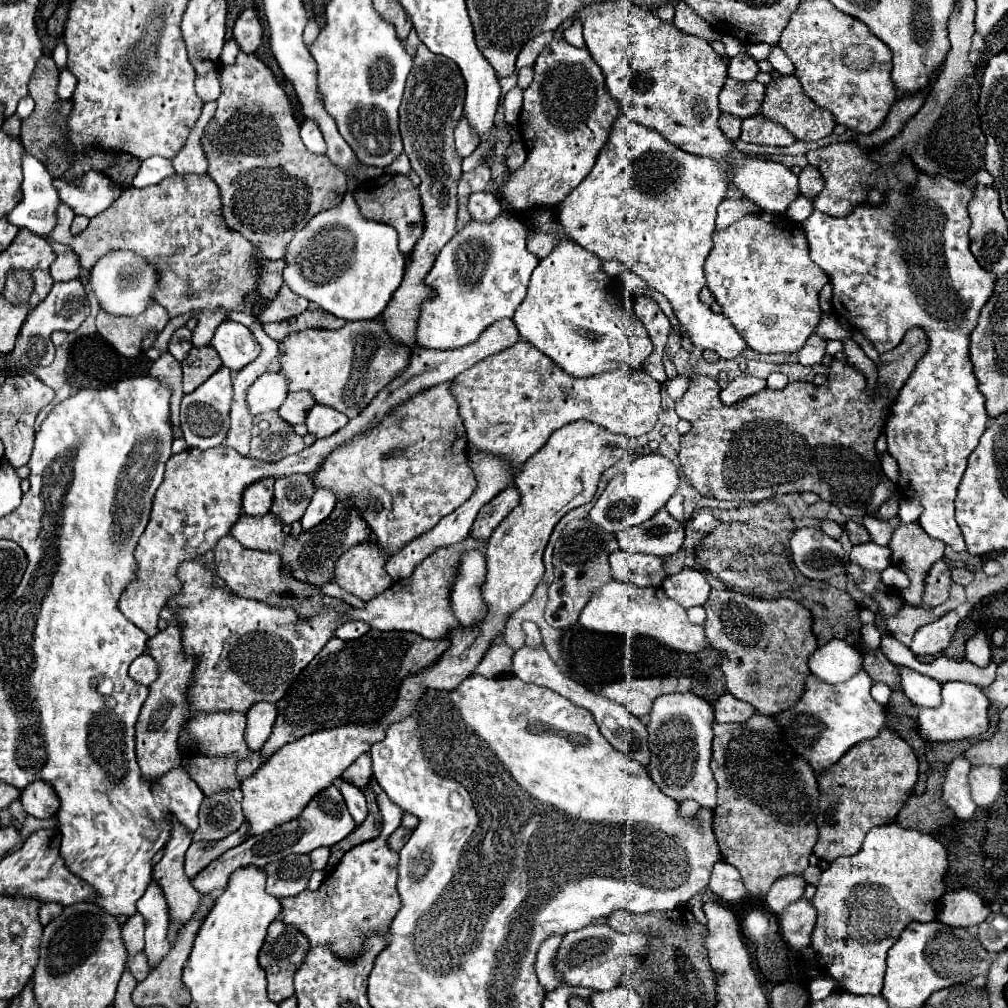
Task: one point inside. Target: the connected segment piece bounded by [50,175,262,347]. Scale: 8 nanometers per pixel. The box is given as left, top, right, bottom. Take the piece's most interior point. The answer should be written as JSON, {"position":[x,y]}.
{"position":[177,225]}

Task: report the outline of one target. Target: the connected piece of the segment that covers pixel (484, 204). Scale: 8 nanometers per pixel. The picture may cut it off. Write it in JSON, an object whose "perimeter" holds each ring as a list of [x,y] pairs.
{"perimeter":[[[474,193],[474,195],[470,195],[468,211],[470,211],[472,219],[478,219],[478,221],[492,221],[496,215],[502,213],[502,207],[500,207],[496,195]]]}

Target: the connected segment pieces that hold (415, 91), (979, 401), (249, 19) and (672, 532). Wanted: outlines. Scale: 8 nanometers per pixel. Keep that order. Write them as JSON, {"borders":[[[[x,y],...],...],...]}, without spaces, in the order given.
{"borders":[[[[424,43],[418,45],[412,71],[406,81],[404,99],[400,105],[400,135],[404,141],[404,153],[410,157],[412,171],[420,177],[420,199],[422,211],[426,215],[426,229],[420,241],[416,243],[410,265],[406,267],[402,285],[394,293],[390,305],[386,307],[382,319],[388,333],[408,347],[416,347],[414,329],[418,319],[420,303],[432,295],[432,289],[426,289],[422,283],[424,275],[430,271],[434,257],[440,249],[452,239],[456,229],[456,185],[462,177],[462,157],[454,153],[454,127],[462,117],[462,101],[464,101],[464,77],[458,65],[442,55],[432,53]]],[[[922,175],[918,177],[918,185],[914,189],[912,195],[900,195],[900,193],[888,193],[884,197],[884,207],[868,207],[868,205],[860,205],[858,209],[854,209],[848,217],[830,217],[830,215],[824,215],[820,211],[814,211],[806,223],[804,223],[804,229],[806,229],[806,237],[808,237],[808,245],[810,245],[810,257],[826,271],[826,275],[830,277],[830,283],[833,287],[832,296],[832,308],[835,313],[838,313],[840,317],[846,317],[846,321],[858,329],[858,331],[868,331],[868,341],[872,341],[872,345],[876,347],[878,353],[884,353],[884,351],[890,351],[892,347],[896,347],[904,333],[912,327],[922,327],[928,335],[928,341],[930,341],[930,347],[926,351],[919,362],[914,367],[906,385],[900,389],[898,393],[898,399],[896,403],[892,405],[892,411],[890,411],[890,417],[888,417],[888,423],[886,423],[886,437],[888,437],[888,453],[896,459],[898,463],[898,469],[900,469],[900,479],[898,479],[897,490],[904,495],[906,499],[918,499],[922,501],[922,515],[920,515],[920,525],[922,529],[932,537],[932,539],[938,539],[938,541],[944,541],[948,547],[952,547],[954,551],[966,551],[964,547],[964,537],[962,537],[962,531],[954,519],[954,497],[956,497],[956,489],[958,489],[958,483],[966,471],[966,463],[968,463],[968,455],[976,449],[978,445],[978,439],[982,437],[984,429],[986,429],[986,421],[988,421],[988,415],[986,415],[986,409],[984,409],[984,397],[982,393],[978,391],[976,387],[976,377],[972,373],[972,363],[968,359],[968,343],[970,343],[970,333],[972,329],[976,327],[978,323],[978,317],[980,317],[980,311],[982,307],[986,305],[988,297],[994,293],[994,285],[996,281],[1000,279],[998,275],[990,273],[988,269],[980,267],[978,261],[974,259],[974,255],[970,253],[970,245],[968,245],[968,229],[970,229],[970,217],[968,217],[968,203],[972,199],[972,193],[974,193],[974,187],[972,185],[966,185],[966,183],[954,183],[946,177],[930,177],[930,175]]],[[[246,9],[234,25],[234,41],[244,53],[254,53],[262,43],[262,25],[254,9]]],[[[660,509],[652,519],[642,525],[620,531],[620,547],[630,553],[650,553],[668,557],[674,555],[684,541],[684,527],[666,509]]]]}

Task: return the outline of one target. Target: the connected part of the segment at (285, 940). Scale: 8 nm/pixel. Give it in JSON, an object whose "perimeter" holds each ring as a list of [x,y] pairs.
{"perimeter":[[[276,919],[268,927],[258,963],[268,977],[268,997],[280,1003],[294,995],[294,973],[300,969],[310,945],[304,935]]]}

